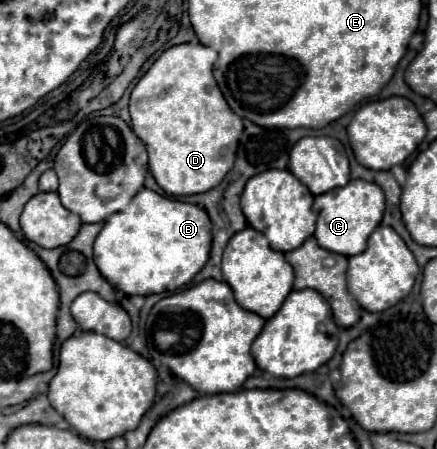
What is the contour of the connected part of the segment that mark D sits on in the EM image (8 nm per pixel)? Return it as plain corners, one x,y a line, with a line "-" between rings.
200,42
172,46
162,52
130,94
132,130
146,142
150,172
158,186
172,196
212,190
236,158
244,126
242,118
228,108
212,76
214,62
216,50

